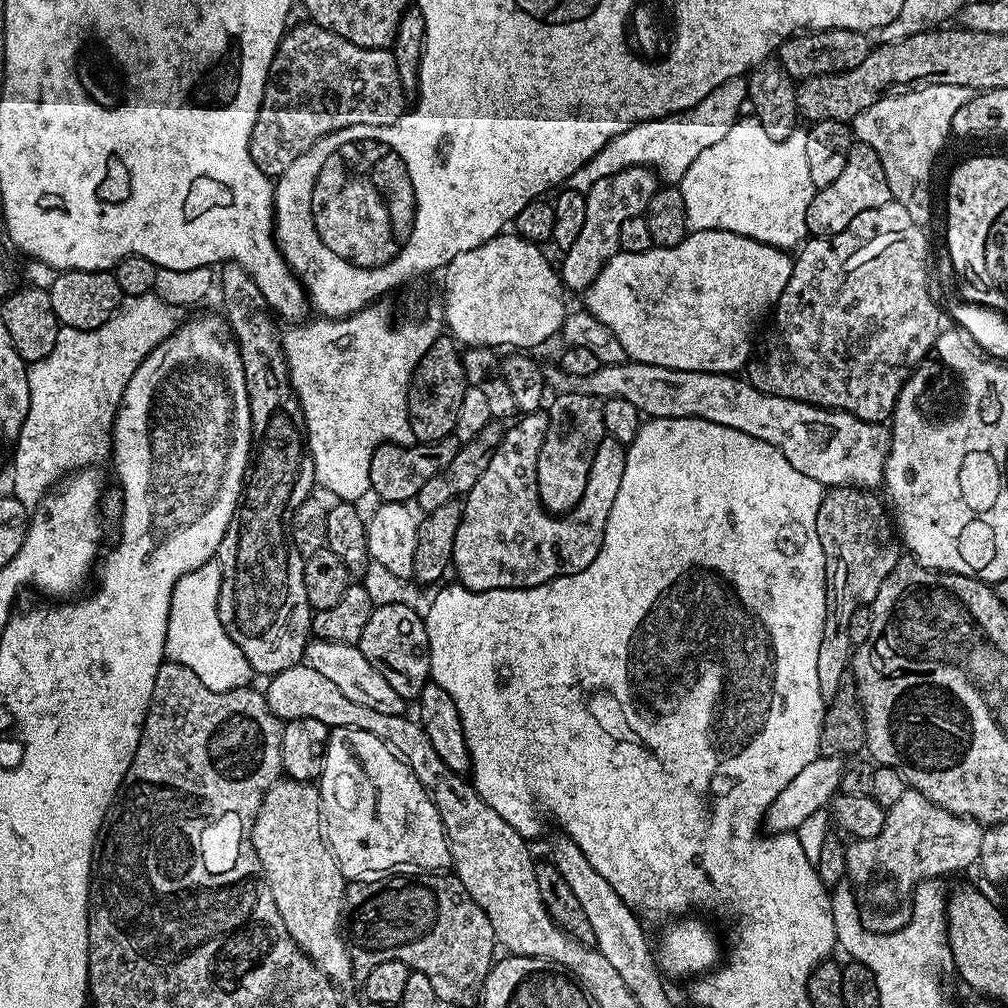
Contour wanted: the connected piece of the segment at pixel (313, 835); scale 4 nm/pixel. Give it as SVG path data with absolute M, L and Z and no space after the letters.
M281 778L272 784L264 796L252 827L252 845L258 854L258 862L262 866L264 877L268 879L270 894L274 894L274 906L278 906L278 914L282 914L282 922L290 938L294 938L297 946L314 961L318 970L322 970L322 974L328 976L333 984L343 986L347 980L351 981L352 955L348 952L346 936L342 931L342 905L346 881L322 831L319 787L312 782L287 778Z

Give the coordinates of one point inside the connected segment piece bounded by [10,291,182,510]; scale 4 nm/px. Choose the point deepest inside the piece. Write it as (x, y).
(75, 391)

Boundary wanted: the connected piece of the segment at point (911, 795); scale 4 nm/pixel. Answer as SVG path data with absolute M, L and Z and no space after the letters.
M905 787L902 798L898 798L898 802L894 802L894 806L887 809L884 818L884 828L874 838L869 840L856 840L851 847L848 848L848 870L847 879L850 881L851 887L856 893L856 906L860 913L860 921L864 923L864 927L869 932L897 932L900 928L904 928L908 924L908 919L912 916L912 890L917 884L921 884L923 880L934 880L937 878L945 878L951 872L960 872L963 868L968 868L977 863L982 850L982 834L984 828L977 820L969 820L967 816L956 816L953 812L948 812L944 808L939 808L934 802L930 802L930 798L923 796L917 788Z

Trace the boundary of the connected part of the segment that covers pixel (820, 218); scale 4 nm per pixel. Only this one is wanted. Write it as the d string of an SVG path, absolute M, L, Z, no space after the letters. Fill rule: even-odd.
M854 142L850 146L850 154L846 154L846 167L842 169L842 174L838 174L838 178L834 178L830 186L816 189L810 206L806 206L808 236L823 238L838 234L846 230L846 226L850 226L850 222L854 222L854 218L858 218L862 210L874 210L874 206L882 206L891 200L886 170L882 170L878 154L874 154L868 144Z

